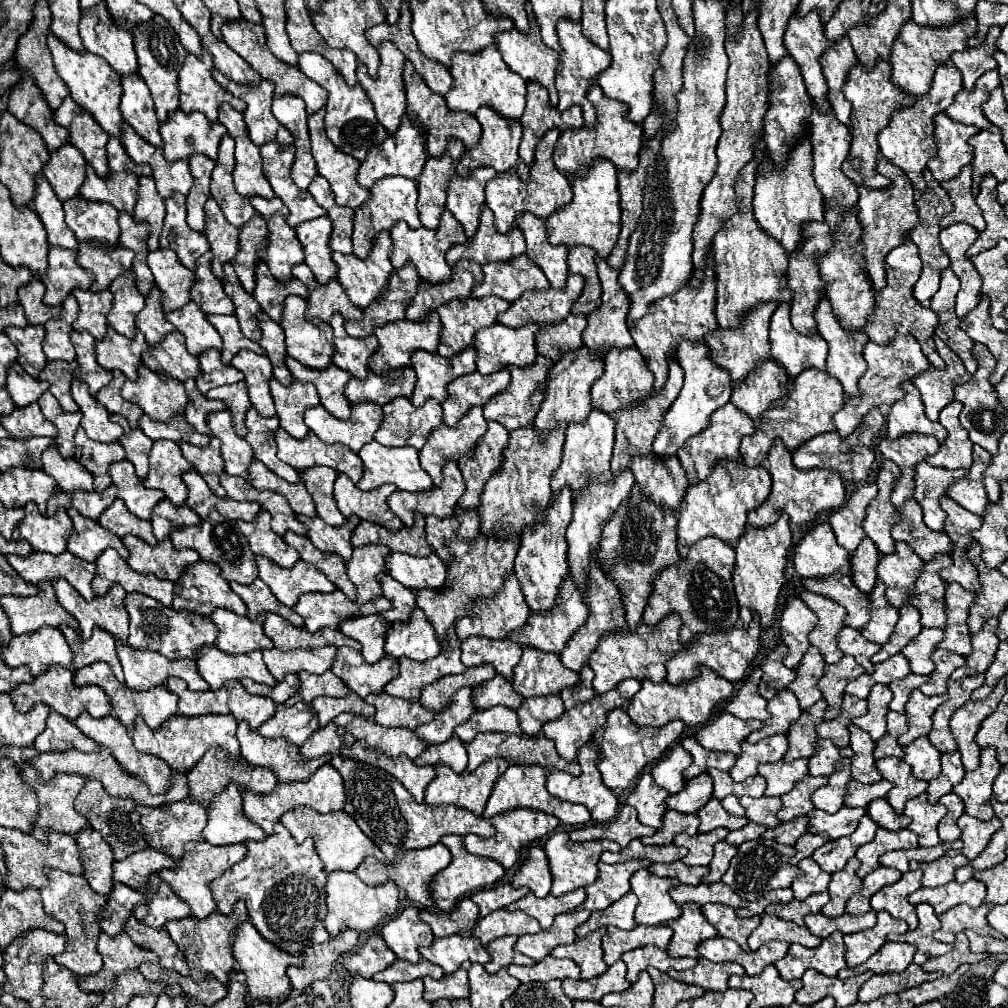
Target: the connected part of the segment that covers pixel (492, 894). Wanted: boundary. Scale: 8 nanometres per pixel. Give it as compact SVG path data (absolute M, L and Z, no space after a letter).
M502 883L498 887L490 887L490 889L482 889L476 891L470 899L480 907L480 917L490 915L496 909L504 909L506 905L522 899L530 889L528 887L520 887L514 889L510 883Z

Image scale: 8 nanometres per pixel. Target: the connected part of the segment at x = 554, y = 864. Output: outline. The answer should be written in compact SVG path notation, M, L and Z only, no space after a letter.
M558 831L554 835L550 835L550 839L544 845L544 853L548 857L548 865L550 865L550 873L552 873L552 895L564 895L566 891L574 891L578 887L586 887L590 883L596 881L598 877L598 859L604 851L620 851L620 845L608 839L600 839L600 841L586 841L586 843L574 843L570 841L566 831Z

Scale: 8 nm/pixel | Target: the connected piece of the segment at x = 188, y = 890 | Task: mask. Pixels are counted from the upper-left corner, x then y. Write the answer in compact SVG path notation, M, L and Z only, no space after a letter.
M206 841L200 843L186 843L186 855L178 861L176 869L162 869L158 875L160 879L190 907L192 915L198 919L204 919L206 915L210 915L212 911L216 911L216 903L212 897L212 891L208 889L208 883L212 879L216 879L220 873L224 873L226 869L230 869L232 865L236 865L238 861L242 861L246 855L246 847L244 843L234 843L234 845L210 845Z

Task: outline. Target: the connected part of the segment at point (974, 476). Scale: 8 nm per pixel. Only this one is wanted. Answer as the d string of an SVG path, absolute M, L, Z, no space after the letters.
M974 445L974 451L972 451L972 467L968 469L968 475L964 479L958 479L954 485L950 485L950 489L946 489L946 495L952 497L956 503L960 503L964 509L976 513L976 515L984 515L986 511L986 503L988 503L988 497L986 497L986 489L982 485L982 473L986 469L986 465L990 463L992 455Z

